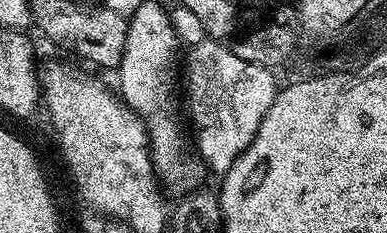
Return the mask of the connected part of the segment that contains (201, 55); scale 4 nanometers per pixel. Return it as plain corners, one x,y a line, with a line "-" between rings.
206,42
197,44
185,55
187,107
195,126
194,150
198,158
205,167
207,162
209,170
225,173
257,137
277,94
276,72
253,61
241,61
237,53
217,42

